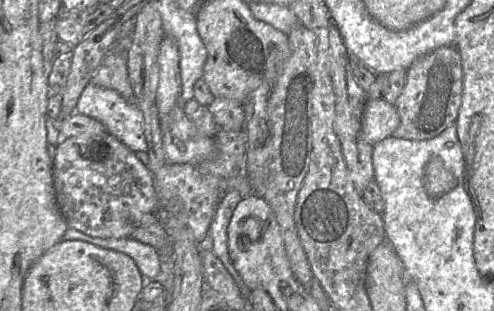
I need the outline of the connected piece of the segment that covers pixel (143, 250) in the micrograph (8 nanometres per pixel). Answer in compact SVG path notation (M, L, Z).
M68 227L61 239L85 241L100 248L123 253L134 261L146 281L154 281L153 279L161 270L160 254L150 245L143 244L132 238L91 237Z

